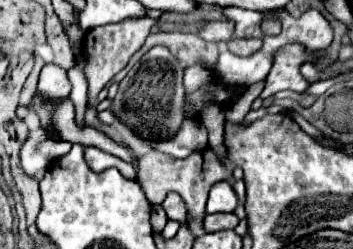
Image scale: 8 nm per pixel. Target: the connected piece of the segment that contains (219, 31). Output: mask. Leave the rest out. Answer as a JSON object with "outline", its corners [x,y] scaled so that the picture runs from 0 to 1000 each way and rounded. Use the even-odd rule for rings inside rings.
{"outline":[[[635,80],[635,88],[584,88],[555,137],[572,153],[572,161],[595,161],[595,169],[646,169],[657,153],[657,129],[663,129],[663,96]]]}

